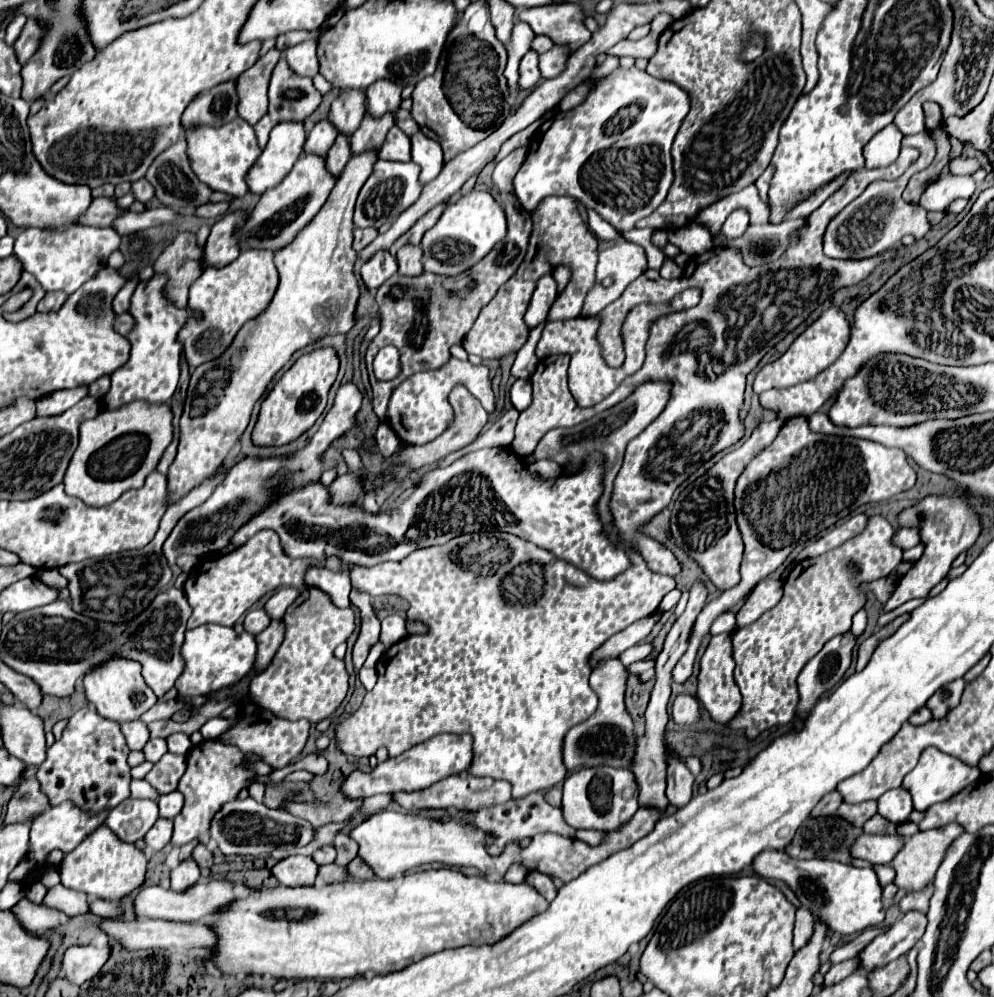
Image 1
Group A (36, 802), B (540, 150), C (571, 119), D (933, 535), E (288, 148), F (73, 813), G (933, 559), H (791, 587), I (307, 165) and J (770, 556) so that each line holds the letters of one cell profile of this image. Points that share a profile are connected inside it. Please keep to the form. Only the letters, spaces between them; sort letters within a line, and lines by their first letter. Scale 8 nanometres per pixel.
A
B C
D G
E
F
H
I
J

